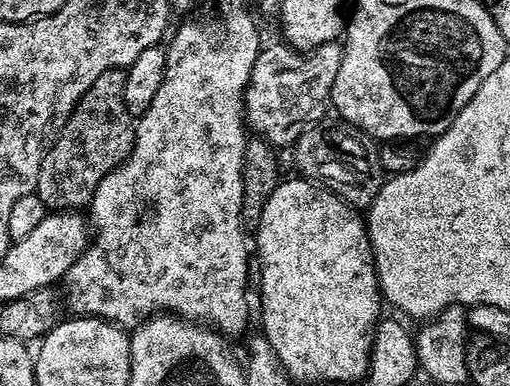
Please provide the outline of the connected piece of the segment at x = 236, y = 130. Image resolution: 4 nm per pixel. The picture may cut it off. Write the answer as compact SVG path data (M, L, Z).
M186 21L178 29L174 38L169 38L170 45L166 49L166 70L160 83L160 91L156 91L156 99L146 108L146 112L137 118L134 130L134 145L130 155L100 183L88 206L88 225L92 230L92 240L86 250L72 263L66 272L66 301L70 304L71 314L79 317L100 317L119 327L137 327L143 321L155 316L170 314L195 323L205 323L223 335L238 333L246 325L246 237L242 234L244 214L242 212L242 168L244 167L244 151L248 140L248 125L244 120L244 98L250 83L250 73L260 52L260 39L222 39L218 33L218 24L197 25L194 21Z

